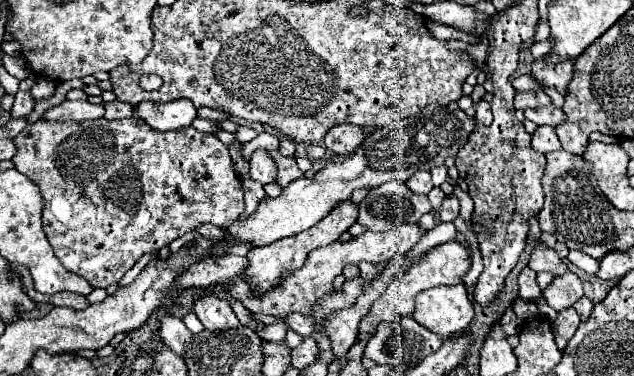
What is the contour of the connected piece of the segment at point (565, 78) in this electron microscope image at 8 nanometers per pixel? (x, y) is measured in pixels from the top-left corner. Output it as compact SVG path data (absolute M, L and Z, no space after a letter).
M539 57L535 63L533 63L533 75L535 79L539 79L543 85L547 87L553 87L555 91L559 91L561 95L567 95L567 85L569 81L573 79L573 61L567 61L567 63L561 63L559 67L543 67L543 59Z

